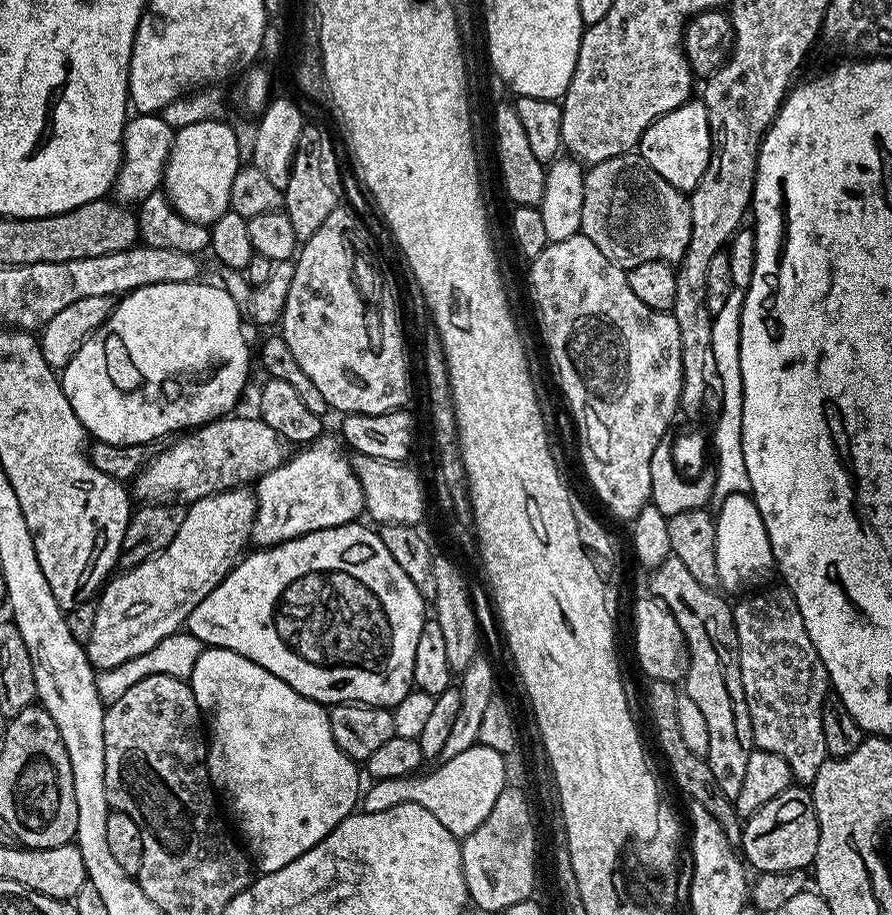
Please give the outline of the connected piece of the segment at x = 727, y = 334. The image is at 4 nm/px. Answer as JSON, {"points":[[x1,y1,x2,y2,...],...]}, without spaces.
{"points":[[732,288,726,305,715,313,711,326,711,349,718,365,720,379,720,413,716,425,710,428,710,448,716,451,715,480,711,499,719,502,730,498,730,494,751,493,750,474,746,474,746,458,742,458,742,370,740,369,741,308,745,301,743,288]]}

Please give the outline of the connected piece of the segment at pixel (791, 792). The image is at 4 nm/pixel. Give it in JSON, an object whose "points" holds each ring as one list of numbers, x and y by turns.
{"points":[[793,786,782,790,778,798,770,798,762,810,743,821,738,844,743,859,751,867,753,864,757,873,807,869,815,861,819,833,811,791,804,786]]}

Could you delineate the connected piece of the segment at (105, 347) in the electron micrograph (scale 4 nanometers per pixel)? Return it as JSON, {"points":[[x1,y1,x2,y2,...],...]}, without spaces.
{"points":[[189,282,187,284,155,284,142,286,138,290,121,295,115,301,113,310,102,325,101,334,93,334,85,340,84,345,69,358,69,362,62,369,62,383,64,393,74,406,74,414,84,423,85,433,89,437,110,442,111,444,150,444,159,441,159,436,171,437,173,434,183,433,185,430,195,430,201,424,208,424,211,420,219,420,227,416,240,400,244,387,248,384,248,344,244,341,244,328,240,325,242,308,236,305,236,300,224,288,215,288,212,284]]}

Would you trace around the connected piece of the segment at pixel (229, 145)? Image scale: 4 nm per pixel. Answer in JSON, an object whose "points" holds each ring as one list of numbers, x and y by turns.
{"points":[[223,119,194,122,185,128,175,129,172,137,172,149,164,167,164,182,162,191,168,200,190,222,212,225,215,220,222,218,222,214,229,211,230,185,234,183,234,174,238,174,240,164,238,160,238,138,232,124,223,124]]}

